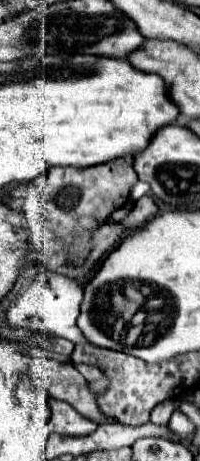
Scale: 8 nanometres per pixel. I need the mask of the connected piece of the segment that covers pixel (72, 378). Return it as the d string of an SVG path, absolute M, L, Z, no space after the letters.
M34 359L30 369L30 381L36 387L44 387L54 399L70 403L78 413L90 417L98 424L116 421L100 413L94 395L88 391L86 379L70 363L58 363L54 359Z

